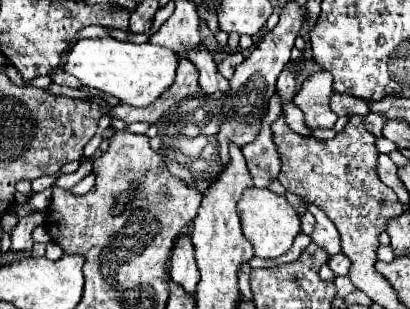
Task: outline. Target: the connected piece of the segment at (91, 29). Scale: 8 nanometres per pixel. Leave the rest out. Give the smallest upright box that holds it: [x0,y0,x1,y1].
[69,25,109,47]

